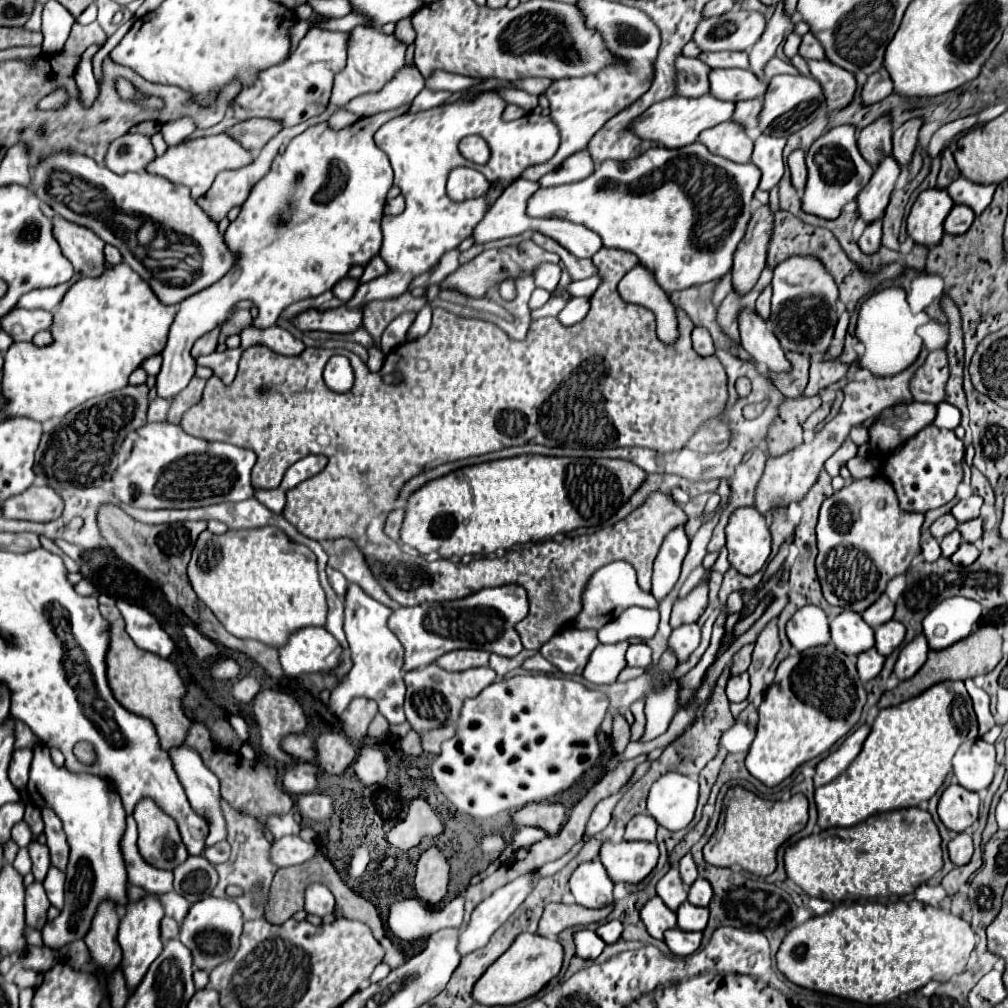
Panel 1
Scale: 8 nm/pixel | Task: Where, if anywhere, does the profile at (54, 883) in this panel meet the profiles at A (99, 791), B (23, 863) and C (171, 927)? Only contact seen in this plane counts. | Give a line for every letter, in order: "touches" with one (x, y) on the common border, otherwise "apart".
A: touches (63, 890)
B: apart
C: apart

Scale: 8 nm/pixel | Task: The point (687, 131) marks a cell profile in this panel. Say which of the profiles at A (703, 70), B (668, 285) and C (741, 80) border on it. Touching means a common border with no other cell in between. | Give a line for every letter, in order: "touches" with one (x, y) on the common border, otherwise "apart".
A: touches (691, 97)
B: touches (678, 147)
C: touches (721, 98)

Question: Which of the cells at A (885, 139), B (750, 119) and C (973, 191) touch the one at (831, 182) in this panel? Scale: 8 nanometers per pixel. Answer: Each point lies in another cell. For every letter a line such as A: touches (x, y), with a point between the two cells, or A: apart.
A: touches (861, 153)
B: apart
C: apart

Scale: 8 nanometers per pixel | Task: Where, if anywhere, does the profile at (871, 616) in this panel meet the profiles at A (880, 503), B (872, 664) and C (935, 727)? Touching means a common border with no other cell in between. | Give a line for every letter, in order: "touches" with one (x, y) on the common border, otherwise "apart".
A: touches (872, 603)
B: apart
C: apart

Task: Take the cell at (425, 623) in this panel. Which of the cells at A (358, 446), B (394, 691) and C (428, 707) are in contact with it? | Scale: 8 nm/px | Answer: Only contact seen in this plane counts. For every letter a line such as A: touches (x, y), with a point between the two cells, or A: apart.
A: touches (480, 589)
B: touches (399, 643)
C: touches (419, 668)

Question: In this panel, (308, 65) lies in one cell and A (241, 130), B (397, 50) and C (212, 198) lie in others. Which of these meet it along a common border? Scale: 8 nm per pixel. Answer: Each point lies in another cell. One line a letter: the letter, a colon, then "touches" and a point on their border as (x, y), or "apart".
A: touches (264, 118)
B: touches (339, 71)
C: touches (307, 119)

